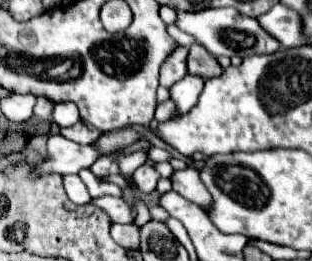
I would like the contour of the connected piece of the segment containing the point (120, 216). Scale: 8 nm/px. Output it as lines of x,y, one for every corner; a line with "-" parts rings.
101,195
101,197
91,199
91,203
93,203
95,207
99,207
99,209
107,211
113,223
131,223
131,221
133,221
133,209
131,209
131,205
125,203
125,201
119,199
119,197

